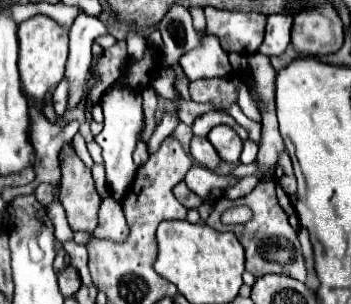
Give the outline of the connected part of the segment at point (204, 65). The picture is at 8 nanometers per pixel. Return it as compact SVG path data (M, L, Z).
M203 36L203 42L195 50L183 54L179 64L187 78L221 78L231 72L227 52L219 46L215 36Z

